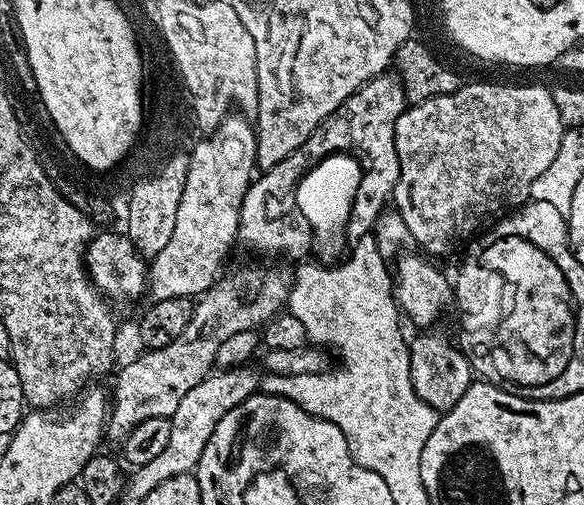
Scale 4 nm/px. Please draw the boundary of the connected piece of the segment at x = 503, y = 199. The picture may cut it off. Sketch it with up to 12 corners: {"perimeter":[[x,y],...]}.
{"perimeter":[[459,85],[394,126],[392,202],[452,253],[531,201],[564,129],[542,86]]}

